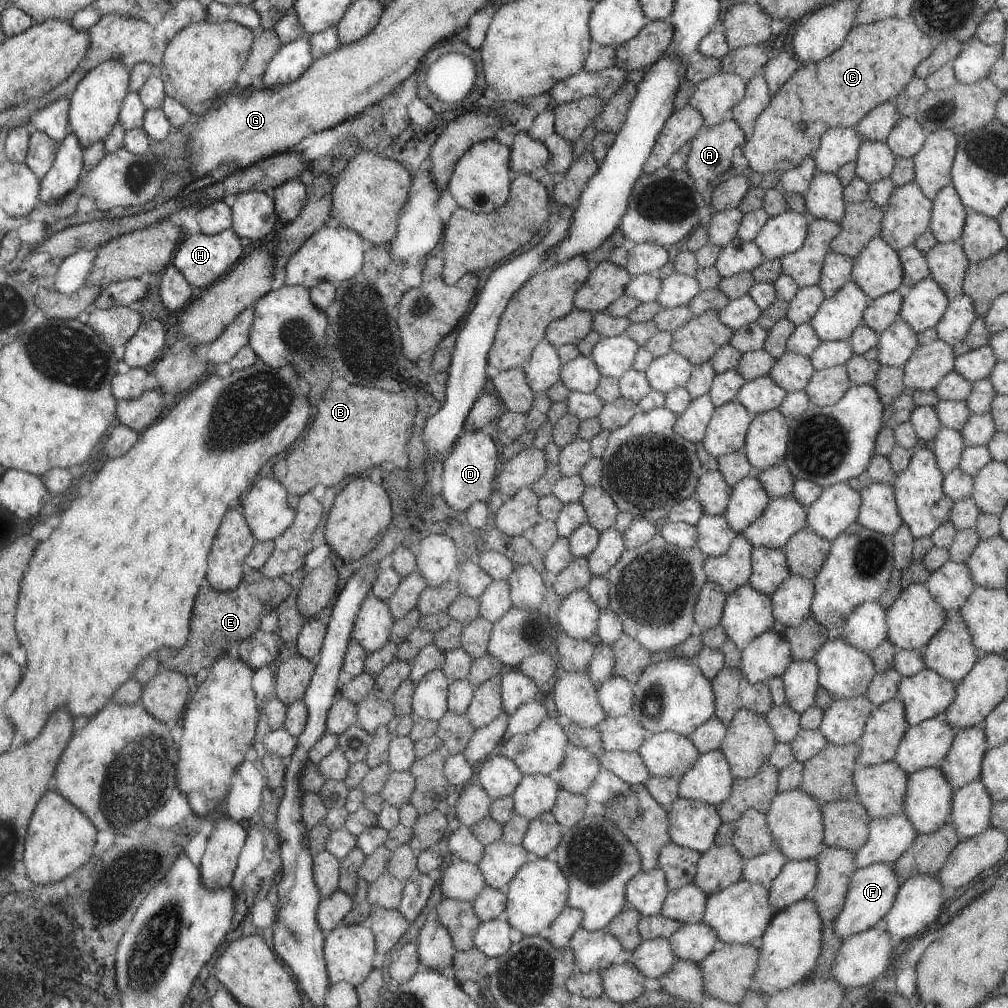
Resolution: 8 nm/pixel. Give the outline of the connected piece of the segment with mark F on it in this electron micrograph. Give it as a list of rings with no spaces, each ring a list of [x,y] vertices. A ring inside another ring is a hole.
[[[875,862],[863,868],[855,869],[849,878],[847,894],[839,914],[832,920],[833,932],[839,940],[844,941],[865,928],[874,926],[874,924],[893,906],[895,894],[899,890],[901,882],[895,876],[892,864],[887,862]]]

